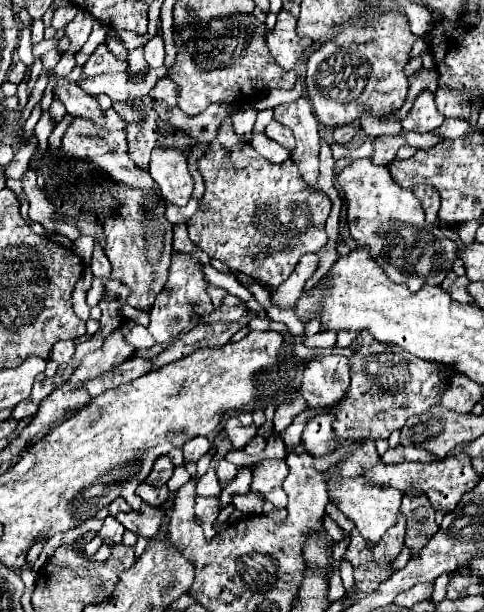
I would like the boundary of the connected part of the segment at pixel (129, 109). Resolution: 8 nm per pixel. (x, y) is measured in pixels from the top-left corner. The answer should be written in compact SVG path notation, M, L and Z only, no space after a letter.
M150 97L140 99L126 99L126 101L114 101L114 111L128 123L124 127L126 139L128 139L128 155L134 159L138 169L148 171L150 151L154 149L158 141L158 113L156 103Z

